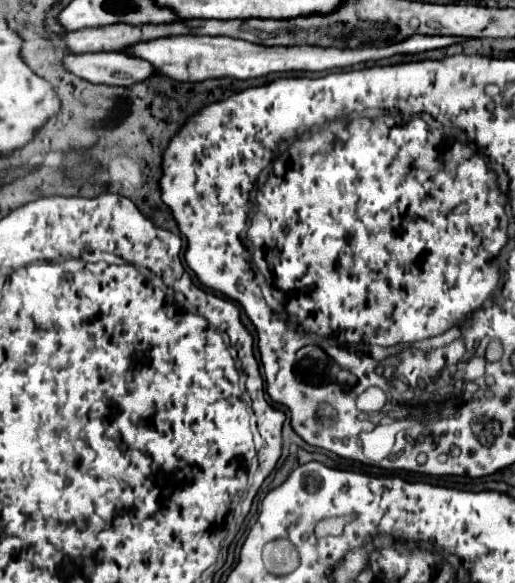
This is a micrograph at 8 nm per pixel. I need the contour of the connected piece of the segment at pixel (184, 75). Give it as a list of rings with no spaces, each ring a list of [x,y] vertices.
[[[170,36],[170,38],[158,38],[150,42],[140,42],[126,50],[132,56],[140,56],[154,64],[160,74],[170,76],[178,82],[202,82],[208,78],[258,78],[266,76],[270,72],[290,72],[290,70],[302,70],[302,72],[324,72],[332,68],[346,68],[360,62],[370,60],[382,60],[396,54],[420,54],[434,48],[448,48],[452,44],[466,42],[468,38],[454,38],[454,36],[410,36],[402,40],[402,44],[394,44],[390,48],[318,48],[318,46],[306,46],[306,48],[266,48],[260,44],[252,44],[246,40],[234,40],[234,38],[222,38],[222,36]]]

